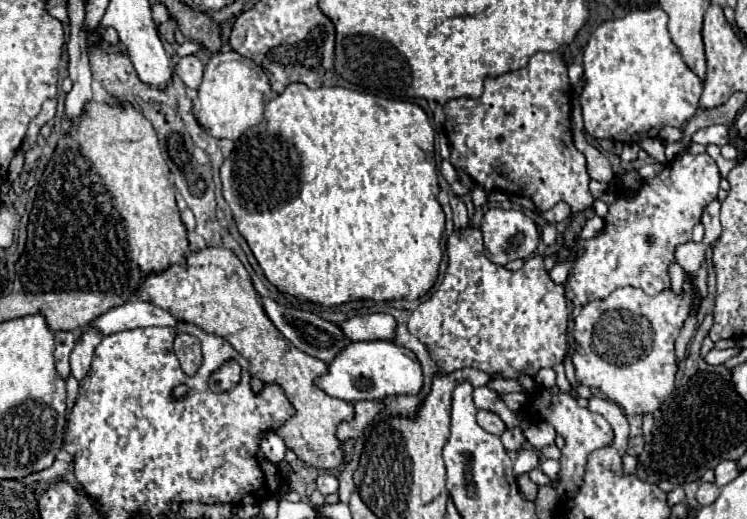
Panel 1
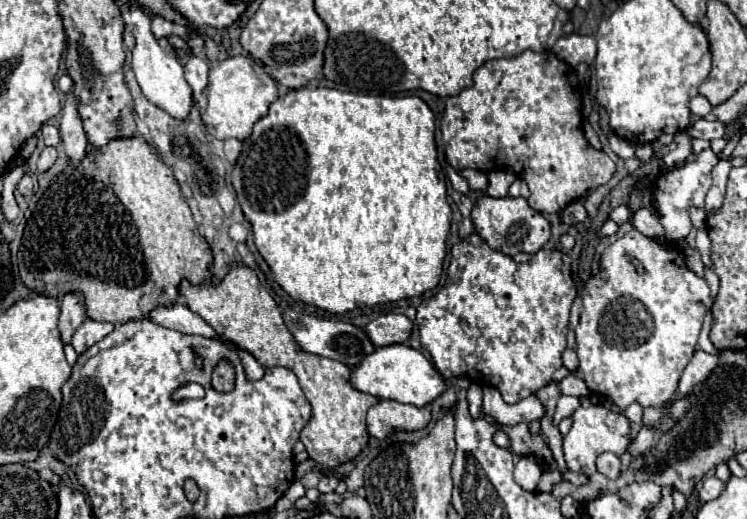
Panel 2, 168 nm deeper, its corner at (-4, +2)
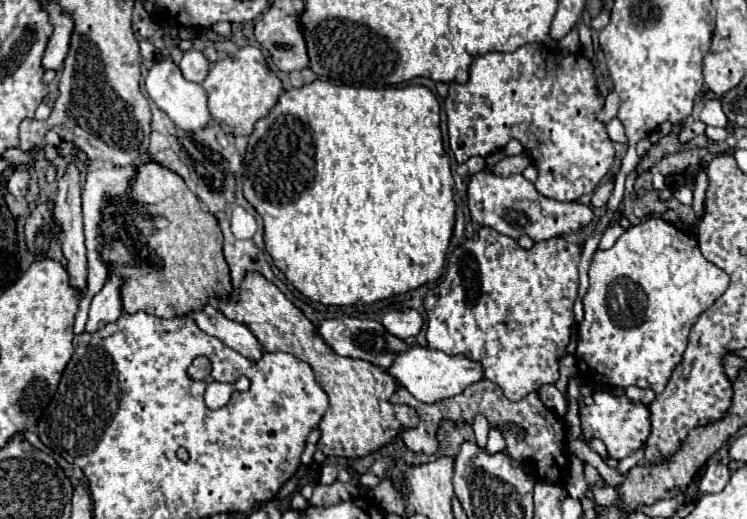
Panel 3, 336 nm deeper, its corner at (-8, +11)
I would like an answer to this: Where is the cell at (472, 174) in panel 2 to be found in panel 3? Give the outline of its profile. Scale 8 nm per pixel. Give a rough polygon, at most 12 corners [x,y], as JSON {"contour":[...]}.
{"contour":[[523,155],[505,157],[493,167],[499,175],[523,173],[529,159]]}

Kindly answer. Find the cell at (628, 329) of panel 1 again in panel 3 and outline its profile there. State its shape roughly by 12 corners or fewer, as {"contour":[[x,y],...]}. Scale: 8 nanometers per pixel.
{"contour":[[663,219],[597,251],[577,369],[661,393],[729,287]]}

